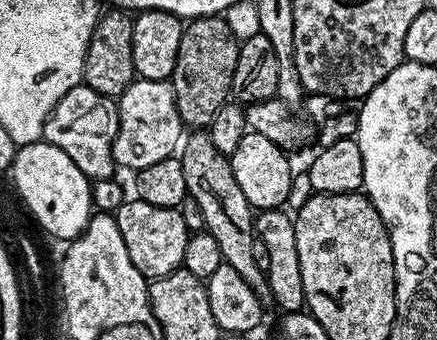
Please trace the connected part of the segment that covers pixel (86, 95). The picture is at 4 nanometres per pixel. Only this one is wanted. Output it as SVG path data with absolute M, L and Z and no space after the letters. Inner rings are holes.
M80 84L70 89L52 110L43 127L43 140L62 149L89 180L109 179L116 171L112 147L119 116L119 106L111 96L95 93L94 89Z

